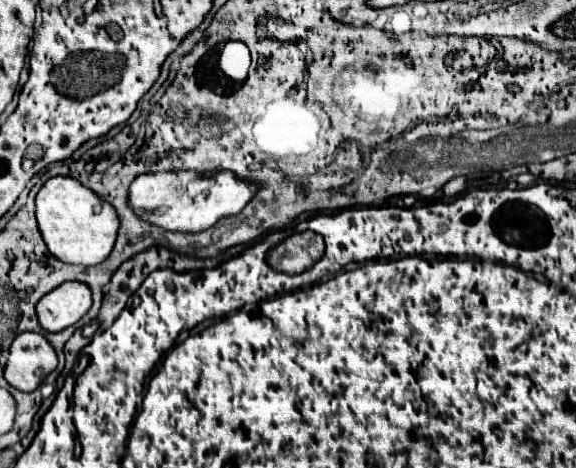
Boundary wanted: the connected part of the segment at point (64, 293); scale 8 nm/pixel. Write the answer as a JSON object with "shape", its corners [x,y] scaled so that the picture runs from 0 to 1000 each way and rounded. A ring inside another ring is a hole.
{"shape":[[[111,603],[83,624],[66,650],[66,692],[80,709],[104,709],[132,692],[160,654],[160,628],[142,603]]]}

